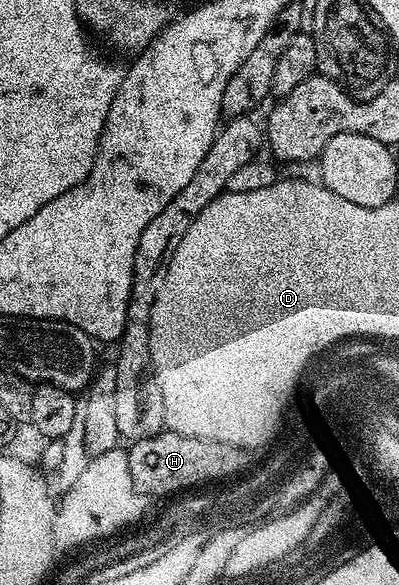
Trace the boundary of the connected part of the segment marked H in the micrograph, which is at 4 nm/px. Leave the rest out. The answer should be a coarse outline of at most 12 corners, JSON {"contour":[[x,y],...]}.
{"contour":[[168,431],[134,441],[134,487],[159,497],[244,474],[248,449]]}

